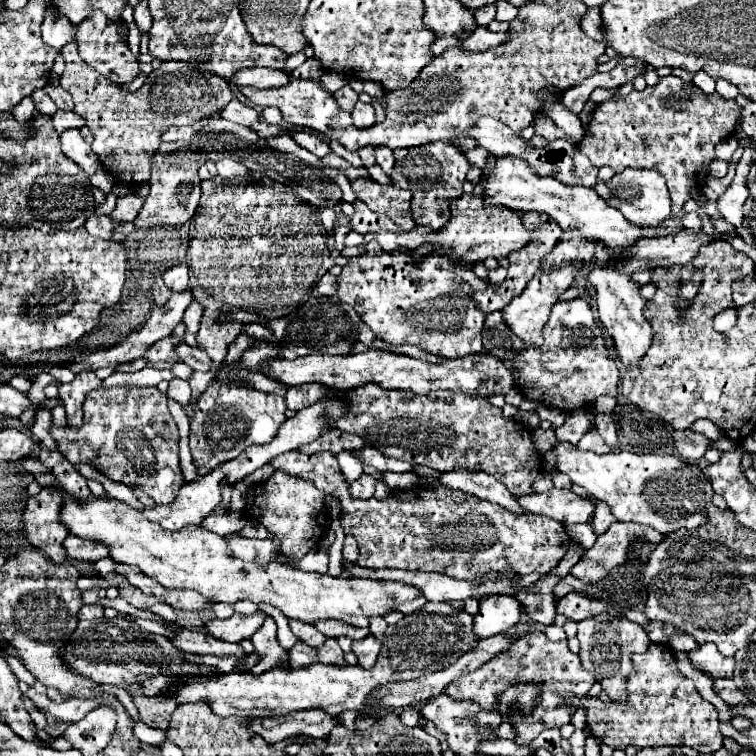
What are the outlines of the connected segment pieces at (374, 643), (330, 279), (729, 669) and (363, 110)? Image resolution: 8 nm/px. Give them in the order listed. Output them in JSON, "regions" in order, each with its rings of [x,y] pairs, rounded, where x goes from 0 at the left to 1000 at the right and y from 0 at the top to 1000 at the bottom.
{"regions":[[[[493,840],[478,848],[467,848],[467,864],[472,866],[472,877],[483,885],[496,880],[496,869],[501,866],[501,858],[504,858],[504,848],[499,848]]],[[[430,361],[422,372],[419,372],[419,377],[417,377],[417,382],[414,382],[414,390],[417,393],[438,393],[438,390],[443,390],[443,385],[446,385],[446,372],[443,372],[443,366],[440,364],[435,364],[435,361]]],[[[930,851],[925,858],[914,861],[911,872],[914,872],[919,885],[935,888],[946,898],[970,896],[970,885],[972,885],[972,877],[975,877],[970,869],[956,869],[951,864],[951,858],[946,858],[946,853],[940,853],[940,851]]],[[[472,134],[472,139],[470,139],[470,144],[467,144],[464,152],[467,152],[470,168],[475,168],[475,171],[491,168],[496,163],[496,149],[493,149],[493,142],[488,136]]]]}

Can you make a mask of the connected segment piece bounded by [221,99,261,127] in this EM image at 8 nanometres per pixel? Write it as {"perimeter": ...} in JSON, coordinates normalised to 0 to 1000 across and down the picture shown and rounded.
{"perimeter":[[[308,131],[295,147],[292,147],[292,155],[300,157],[300,160],[308,160],[308,163],[316,163],[316,165],[335,165],[337,160],[345,157],[345,149],[335,142],[327,142],[321,136],[316,136],[313,131]]]}

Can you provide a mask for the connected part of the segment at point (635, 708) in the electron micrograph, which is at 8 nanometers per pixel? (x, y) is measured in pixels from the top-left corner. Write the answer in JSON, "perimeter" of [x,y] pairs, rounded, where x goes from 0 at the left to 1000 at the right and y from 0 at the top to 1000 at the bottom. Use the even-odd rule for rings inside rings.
{"perimeter":[[[861,851],[851,866],[837,869],[837,885],[840,890],[829,896],[829,925],[808,927],[808,930],[798,930],[795,925],[782,925],[782,922],[769,925],[769,933],[776,938],[776,962],[784,975],[806,985],[808,991],[827,991],[832,985],[840,985],[843,991],[877,988],[877,985],[890,985],[890,988],[909,985],[927,996],[946,996],[956,988],[956,972],[951,967],[951,951],[946,935],[938,927],[933,927],[919,911],[917,901],[911,901],[898,888],[893,861],[885,853]]]}

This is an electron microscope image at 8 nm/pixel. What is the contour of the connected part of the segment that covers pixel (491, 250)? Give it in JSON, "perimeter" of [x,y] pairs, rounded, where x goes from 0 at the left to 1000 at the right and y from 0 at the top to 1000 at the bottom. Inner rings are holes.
{"perimeter":[[[612,255],[610,261],[597,266],[597,290],[594,295],[581,306],[581,313],[567,313],[565,319],[573,321],[581,335],[591,335],[597,340],[604,340],[610,348],[626,351],[628,345],[639,345],[644,340],[663,340],[673,337],[681,329],[689,329],[700,313],[702,306],[692,300],[689,282],[673,274],[663,271],[642,271],[639,255]]]}

